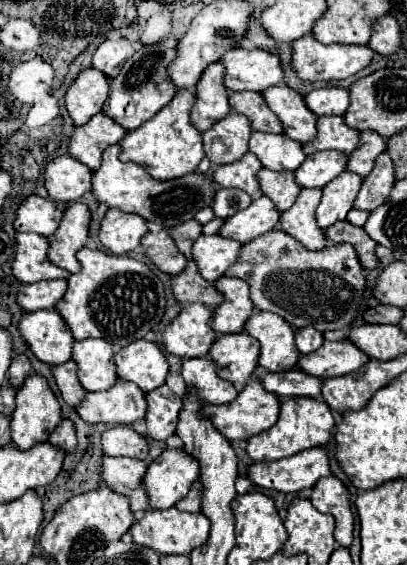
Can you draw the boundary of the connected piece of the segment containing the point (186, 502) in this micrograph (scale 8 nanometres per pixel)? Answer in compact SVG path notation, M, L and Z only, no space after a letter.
M194 483L194 485L190 487L190 493L176 503L176 509L180 509L180 511L190 511L190 513L200 513L200 511L202 511L202 495L204 495L202 485L200 485L200 483Z

